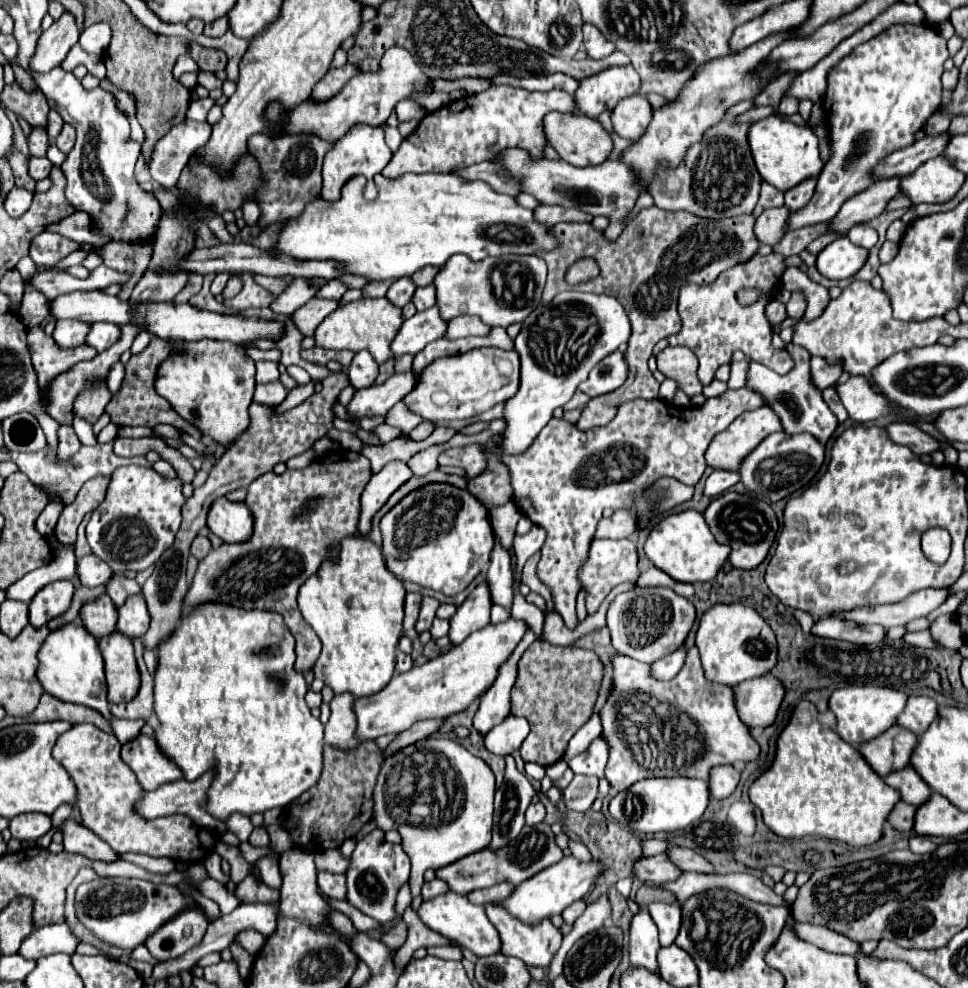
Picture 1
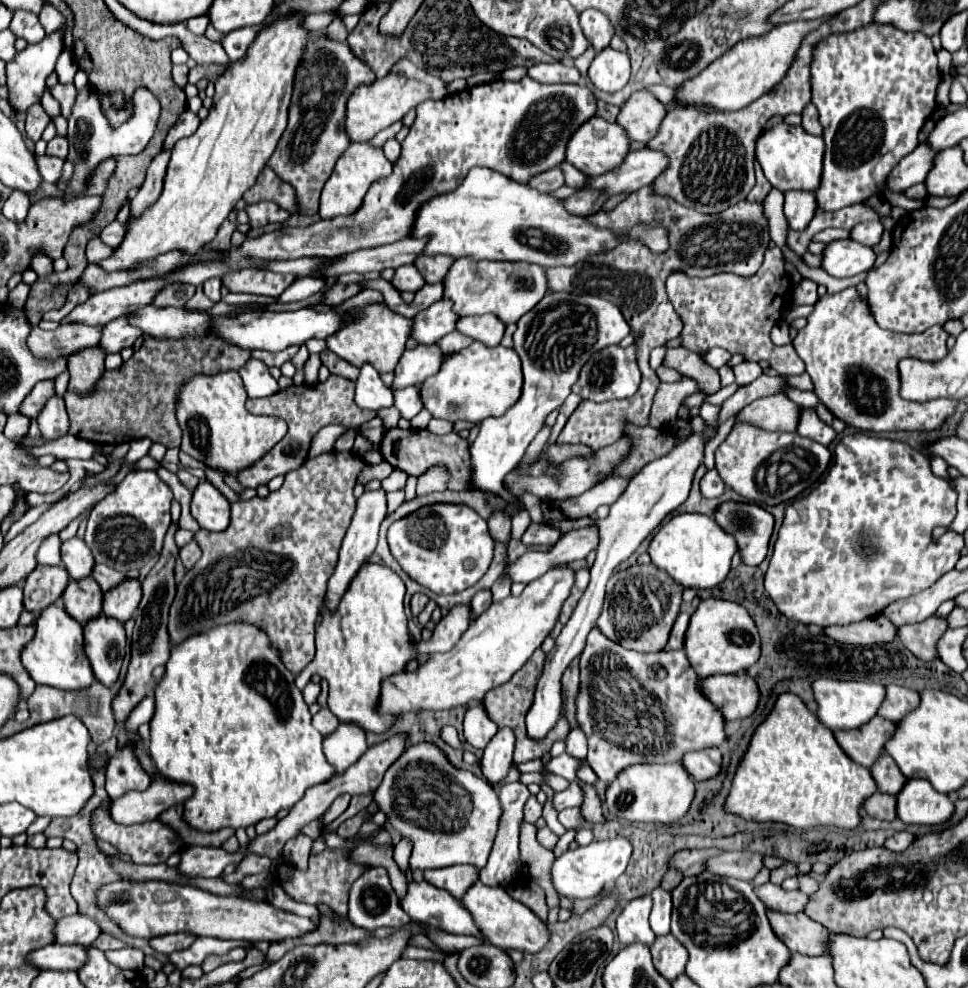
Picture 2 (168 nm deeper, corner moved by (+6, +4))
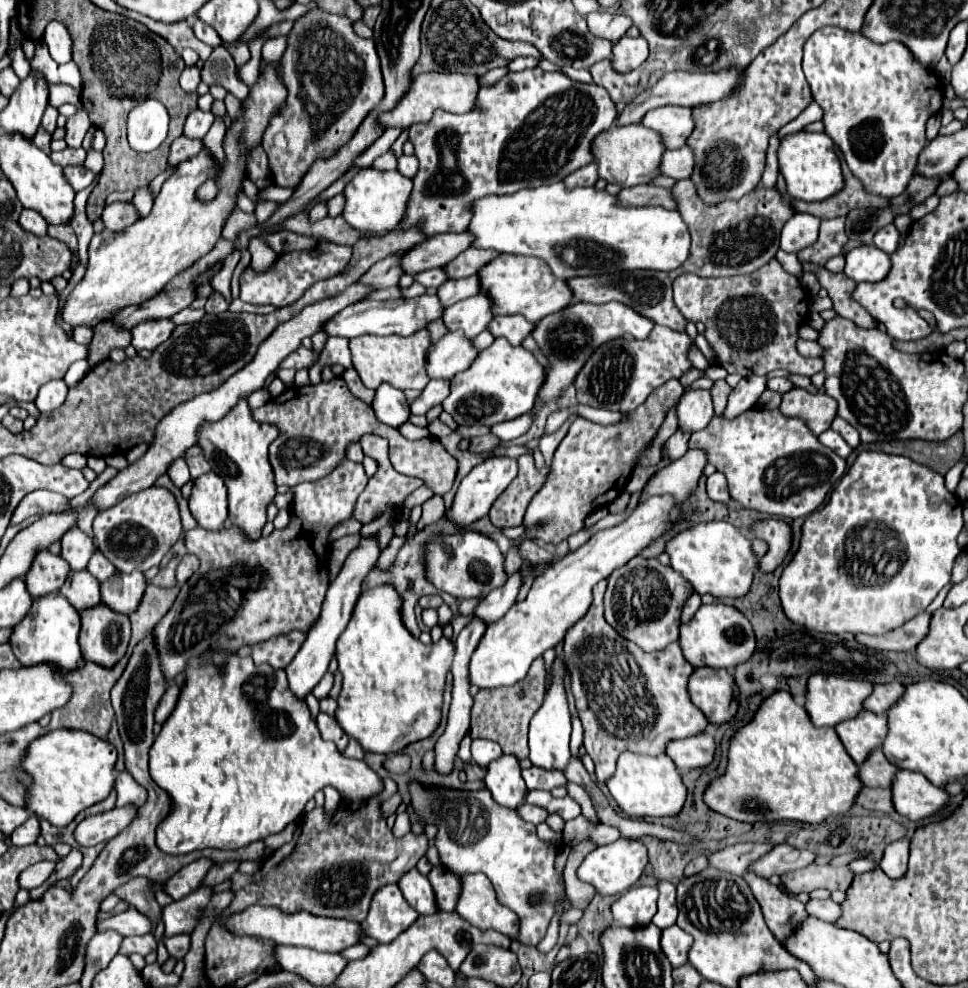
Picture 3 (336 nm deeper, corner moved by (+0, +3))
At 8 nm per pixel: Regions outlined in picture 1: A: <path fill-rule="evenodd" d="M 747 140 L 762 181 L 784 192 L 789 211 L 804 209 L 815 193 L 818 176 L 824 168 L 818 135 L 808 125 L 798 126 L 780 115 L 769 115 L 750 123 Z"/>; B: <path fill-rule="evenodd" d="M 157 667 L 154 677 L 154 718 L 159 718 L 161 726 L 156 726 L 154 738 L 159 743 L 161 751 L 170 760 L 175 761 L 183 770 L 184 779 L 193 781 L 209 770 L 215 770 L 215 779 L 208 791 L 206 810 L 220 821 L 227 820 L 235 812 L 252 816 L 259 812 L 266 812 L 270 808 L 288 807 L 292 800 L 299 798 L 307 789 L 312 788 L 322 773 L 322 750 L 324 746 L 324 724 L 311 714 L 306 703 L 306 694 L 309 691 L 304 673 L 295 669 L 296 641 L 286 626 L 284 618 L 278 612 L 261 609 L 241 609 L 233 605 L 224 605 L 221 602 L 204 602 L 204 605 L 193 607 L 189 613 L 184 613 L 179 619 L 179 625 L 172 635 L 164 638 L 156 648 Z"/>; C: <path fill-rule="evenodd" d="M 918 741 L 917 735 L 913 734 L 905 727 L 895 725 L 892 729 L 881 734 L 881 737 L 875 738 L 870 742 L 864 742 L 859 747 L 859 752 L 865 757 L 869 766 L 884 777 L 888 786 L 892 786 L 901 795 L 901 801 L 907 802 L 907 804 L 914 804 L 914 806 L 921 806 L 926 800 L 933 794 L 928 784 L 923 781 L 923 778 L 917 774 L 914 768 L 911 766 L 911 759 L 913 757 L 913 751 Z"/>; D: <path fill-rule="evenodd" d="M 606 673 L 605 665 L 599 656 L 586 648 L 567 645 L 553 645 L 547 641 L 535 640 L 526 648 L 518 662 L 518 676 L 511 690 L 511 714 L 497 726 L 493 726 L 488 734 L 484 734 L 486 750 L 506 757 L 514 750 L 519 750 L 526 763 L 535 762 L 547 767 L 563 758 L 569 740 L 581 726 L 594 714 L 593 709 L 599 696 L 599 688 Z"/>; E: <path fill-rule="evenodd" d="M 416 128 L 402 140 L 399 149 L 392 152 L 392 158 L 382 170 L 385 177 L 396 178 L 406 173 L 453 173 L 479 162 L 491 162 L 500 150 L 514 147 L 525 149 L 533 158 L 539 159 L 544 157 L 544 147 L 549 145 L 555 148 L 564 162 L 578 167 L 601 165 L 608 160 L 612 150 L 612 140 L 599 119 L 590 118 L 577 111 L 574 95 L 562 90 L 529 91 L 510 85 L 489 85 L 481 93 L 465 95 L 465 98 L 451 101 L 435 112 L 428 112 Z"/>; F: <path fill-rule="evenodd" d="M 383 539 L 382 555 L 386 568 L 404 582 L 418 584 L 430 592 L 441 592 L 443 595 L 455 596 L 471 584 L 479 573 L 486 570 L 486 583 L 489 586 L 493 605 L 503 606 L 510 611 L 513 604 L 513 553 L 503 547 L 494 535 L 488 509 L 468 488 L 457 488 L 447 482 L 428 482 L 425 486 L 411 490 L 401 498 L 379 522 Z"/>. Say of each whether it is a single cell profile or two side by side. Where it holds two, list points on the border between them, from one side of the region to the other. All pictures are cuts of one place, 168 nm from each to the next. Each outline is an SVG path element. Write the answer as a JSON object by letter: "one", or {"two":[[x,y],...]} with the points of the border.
{"A":{"two":[[817,177],[806,177],[792,185],[784,193]]},"B":"one","C":{"two":[[910,765],[891,771],[883,776]]},"D":{"two":[[511,714],[524,717],[529,724],[527,737],[518,748]]},"E":{"two":[[576,111],[562,112],[552,110],[542,119],[542,132],[547,144]]},"F":{"two":[[495,536],[490,553],[486,570]]}}

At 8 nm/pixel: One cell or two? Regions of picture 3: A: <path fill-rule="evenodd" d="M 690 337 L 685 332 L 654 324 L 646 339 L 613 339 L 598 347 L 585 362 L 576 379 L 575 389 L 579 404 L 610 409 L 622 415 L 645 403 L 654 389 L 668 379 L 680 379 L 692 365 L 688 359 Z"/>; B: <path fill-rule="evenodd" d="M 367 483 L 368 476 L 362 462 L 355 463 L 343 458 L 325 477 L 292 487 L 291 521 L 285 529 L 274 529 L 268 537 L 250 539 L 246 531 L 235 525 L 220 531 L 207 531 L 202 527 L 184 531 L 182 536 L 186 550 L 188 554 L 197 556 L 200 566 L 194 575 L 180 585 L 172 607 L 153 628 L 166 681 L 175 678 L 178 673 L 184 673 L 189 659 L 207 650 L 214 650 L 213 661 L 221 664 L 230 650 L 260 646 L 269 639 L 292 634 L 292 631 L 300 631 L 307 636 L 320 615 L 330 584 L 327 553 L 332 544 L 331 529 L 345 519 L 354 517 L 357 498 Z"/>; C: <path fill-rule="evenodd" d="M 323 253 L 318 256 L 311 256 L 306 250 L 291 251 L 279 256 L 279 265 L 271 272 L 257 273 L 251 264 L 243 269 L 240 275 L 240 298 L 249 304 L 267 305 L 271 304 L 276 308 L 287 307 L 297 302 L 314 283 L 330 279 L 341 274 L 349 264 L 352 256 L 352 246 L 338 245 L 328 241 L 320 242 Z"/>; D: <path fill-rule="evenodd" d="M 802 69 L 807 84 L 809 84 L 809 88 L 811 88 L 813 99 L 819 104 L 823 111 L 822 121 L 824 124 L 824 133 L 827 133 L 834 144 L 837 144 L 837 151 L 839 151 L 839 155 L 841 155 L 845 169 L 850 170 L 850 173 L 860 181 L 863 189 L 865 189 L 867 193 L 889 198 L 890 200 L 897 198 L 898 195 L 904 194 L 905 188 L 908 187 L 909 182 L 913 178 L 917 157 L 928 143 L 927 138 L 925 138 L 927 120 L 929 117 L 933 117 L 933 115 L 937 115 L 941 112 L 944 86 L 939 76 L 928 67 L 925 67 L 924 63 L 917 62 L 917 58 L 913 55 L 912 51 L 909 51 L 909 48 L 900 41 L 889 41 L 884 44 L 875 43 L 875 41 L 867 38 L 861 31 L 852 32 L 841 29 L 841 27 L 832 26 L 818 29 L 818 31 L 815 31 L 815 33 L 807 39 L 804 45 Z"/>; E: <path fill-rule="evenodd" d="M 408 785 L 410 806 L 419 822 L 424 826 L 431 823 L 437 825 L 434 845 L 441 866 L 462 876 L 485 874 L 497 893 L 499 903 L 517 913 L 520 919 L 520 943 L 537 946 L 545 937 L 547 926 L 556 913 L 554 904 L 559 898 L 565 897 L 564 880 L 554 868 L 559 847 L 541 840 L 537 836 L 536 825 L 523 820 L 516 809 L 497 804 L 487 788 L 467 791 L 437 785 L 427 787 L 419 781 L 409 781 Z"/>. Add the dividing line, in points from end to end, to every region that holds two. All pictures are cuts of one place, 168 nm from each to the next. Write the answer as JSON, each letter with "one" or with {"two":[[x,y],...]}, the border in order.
{"A":"one","B":"one","C":"one","D":"one","E":"one"}

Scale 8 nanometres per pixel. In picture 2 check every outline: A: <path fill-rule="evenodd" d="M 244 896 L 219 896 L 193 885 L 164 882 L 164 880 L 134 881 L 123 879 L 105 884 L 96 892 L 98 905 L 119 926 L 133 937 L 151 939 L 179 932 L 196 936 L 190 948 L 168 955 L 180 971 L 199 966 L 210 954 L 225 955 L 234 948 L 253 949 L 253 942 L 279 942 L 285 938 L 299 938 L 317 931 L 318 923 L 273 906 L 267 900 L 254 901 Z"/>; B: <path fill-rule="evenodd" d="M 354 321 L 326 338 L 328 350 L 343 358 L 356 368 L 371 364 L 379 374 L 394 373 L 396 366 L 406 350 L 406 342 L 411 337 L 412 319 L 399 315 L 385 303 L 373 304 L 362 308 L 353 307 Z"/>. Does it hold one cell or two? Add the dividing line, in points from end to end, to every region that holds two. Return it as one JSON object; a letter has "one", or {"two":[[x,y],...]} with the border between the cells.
{"A":{"two":[[196,937],[212,936],[252,942]]},"B":"one"}

